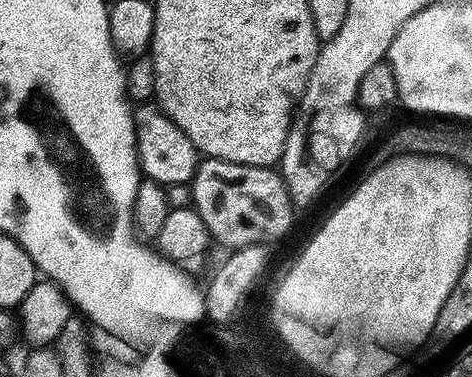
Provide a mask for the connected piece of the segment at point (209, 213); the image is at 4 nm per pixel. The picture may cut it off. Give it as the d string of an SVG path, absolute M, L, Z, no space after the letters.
M205 158L193 173L191 183L193 199L191 205L203 216L203 224L207 224L209 237L214 243L229 246L230 251L241 250L245 246L266 243L267 238L281 238L291 228L293 222L293 201L289 191L276 169L268 166L244 166L218 158Z

